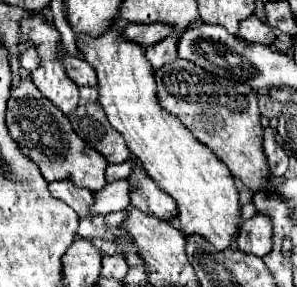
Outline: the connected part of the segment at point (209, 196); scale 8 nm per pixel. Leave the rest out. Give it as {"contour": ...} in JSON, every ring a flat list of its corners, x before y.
{"contour":[[112,29,100,37,80,35,76,41,78,49,84,53,84,59,94,67,98,75,98,103,102,105,110,125,126,139,130,153,140,161,140,165,148,171,148,175,178,203,178,225,186,235,200,235,210,241,218,251,230,249,240,231,240,201,234,185,234,177,228,167,206,147,200,145,192,133,176,117,172,117,166,109,156,101,156,83,152,77,152,67,144,57,144,49,140,45,128,45,128,41,120,41,118,29]]}

